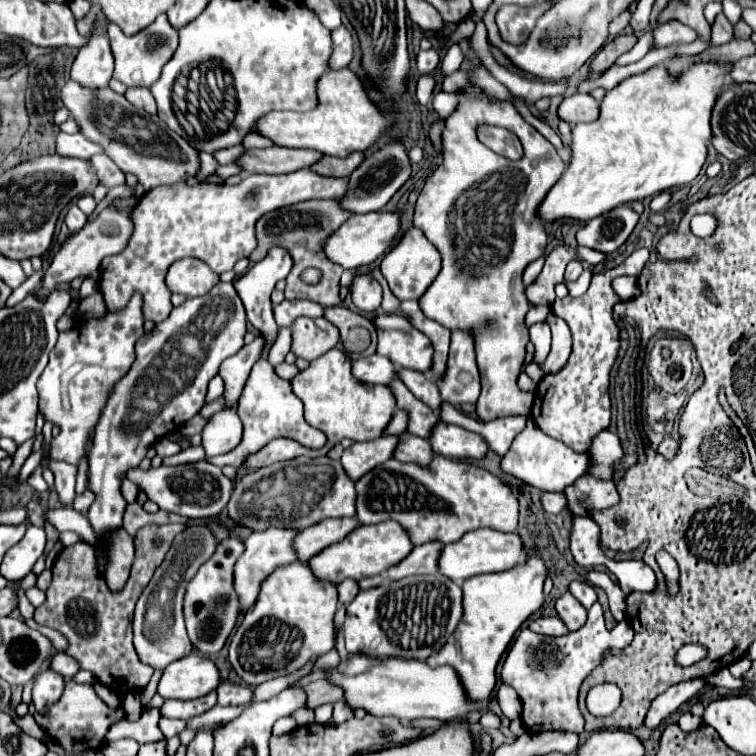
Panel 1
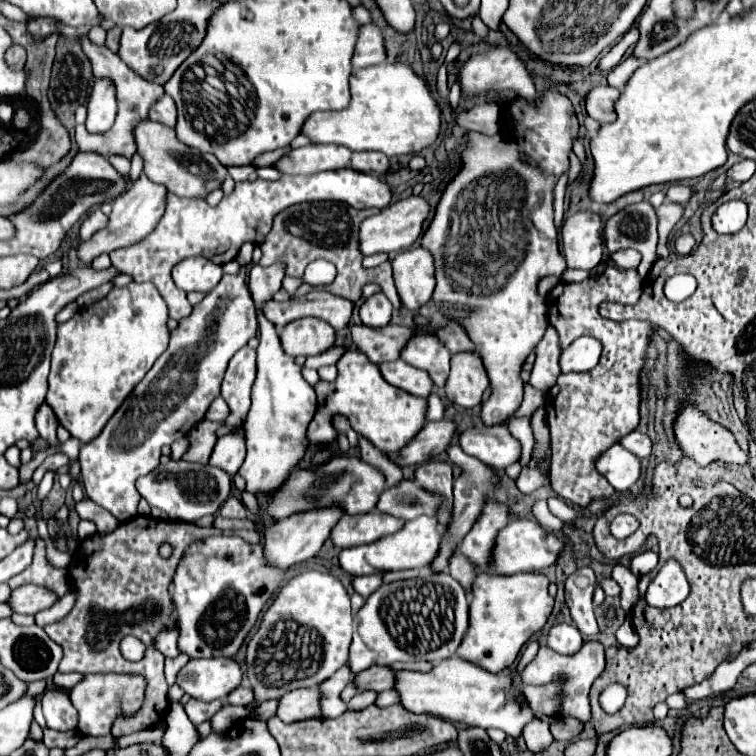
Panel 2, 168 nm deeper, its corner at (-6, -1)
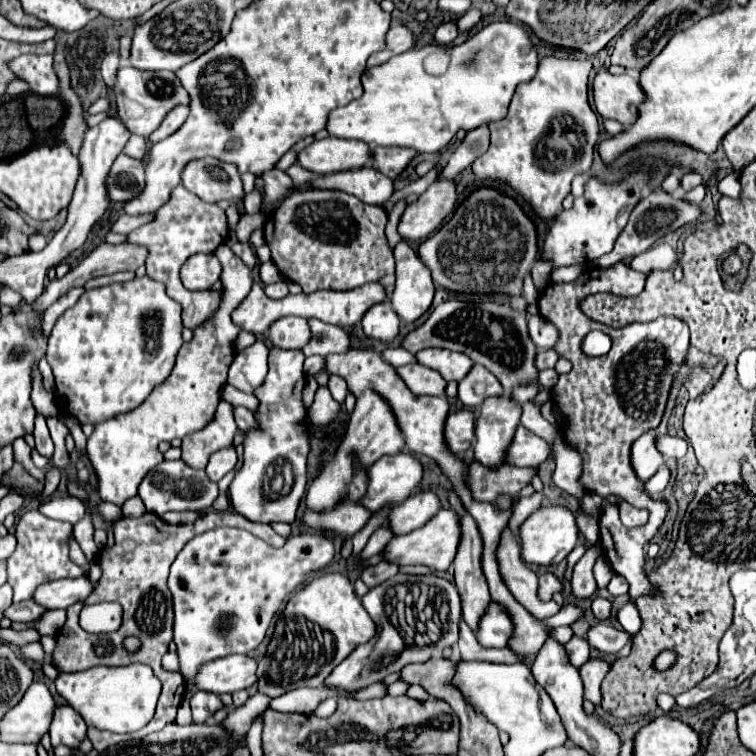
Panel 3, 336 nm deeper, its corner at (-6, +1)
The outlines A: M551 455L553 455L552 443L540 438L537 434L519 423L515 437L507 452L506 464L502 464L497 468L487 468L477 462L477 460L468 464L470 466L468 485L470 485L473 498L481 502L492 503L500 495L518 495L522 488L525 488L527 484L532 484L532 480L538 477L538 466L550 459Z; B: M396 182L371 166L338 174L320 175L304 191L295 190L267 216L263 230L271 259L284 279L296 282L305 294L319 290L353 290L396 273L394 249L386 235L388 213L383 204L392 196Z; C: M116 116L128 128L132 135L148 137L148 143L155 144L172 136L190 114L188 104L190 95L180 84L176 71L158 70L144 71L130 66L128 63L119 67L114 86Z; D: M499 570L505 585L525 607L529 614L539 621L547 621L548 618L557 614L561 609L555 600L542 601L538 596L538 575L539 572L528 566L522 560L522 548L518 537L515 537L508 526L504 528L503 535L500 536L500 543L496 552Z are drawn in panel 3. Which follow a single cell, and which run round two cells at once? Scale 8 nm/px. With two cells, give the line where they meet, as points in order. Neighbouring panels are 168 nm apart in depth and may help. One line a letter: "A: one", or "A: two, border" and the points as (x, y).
A: two, border (506, 464), (522, 466), (537, 467)
B: two, border (308, 186), (340, 189), (353, 193), (367, 203), (382, 205)
C: two, border (187, 105), (179, 104), (173, 107), (163, 117), (159, 125), (147, 136)
D: one

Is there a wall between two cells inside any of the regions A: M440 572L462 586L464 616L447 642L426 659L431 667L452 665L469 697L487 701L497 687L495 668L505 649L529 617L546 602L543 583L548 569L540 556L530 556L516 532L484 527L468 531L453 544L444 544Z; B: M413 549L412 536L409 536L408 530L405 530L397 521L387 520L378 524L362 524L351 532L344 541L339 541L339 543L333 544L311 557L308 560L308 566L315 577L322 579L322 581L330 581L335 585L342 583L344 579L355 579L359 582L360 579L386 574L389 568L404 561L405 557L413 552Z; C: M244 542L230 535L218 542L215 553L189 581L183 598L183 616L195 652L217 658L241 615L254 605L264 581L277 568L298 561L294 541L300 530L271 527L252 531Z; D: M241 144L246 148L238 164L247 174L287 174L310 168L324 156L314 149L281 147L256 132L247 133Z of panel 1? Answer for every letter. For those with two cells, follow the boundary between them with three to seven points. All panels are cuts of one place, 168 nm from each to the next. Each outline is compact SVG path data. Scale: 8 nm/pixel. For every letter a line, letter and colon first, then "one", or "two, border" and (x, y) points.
A: two, border (529, 555), (523, 564), (500, 572), (476, 574), (468, 578), (461, 585)
B: one
C: two, border (244, 542), (244, 550), (233, 567), (233, 585), (239, 598), (239, 610), (242, 613)
D: two, border (275, 144), (263, 148), (248, 148), (246, 150)

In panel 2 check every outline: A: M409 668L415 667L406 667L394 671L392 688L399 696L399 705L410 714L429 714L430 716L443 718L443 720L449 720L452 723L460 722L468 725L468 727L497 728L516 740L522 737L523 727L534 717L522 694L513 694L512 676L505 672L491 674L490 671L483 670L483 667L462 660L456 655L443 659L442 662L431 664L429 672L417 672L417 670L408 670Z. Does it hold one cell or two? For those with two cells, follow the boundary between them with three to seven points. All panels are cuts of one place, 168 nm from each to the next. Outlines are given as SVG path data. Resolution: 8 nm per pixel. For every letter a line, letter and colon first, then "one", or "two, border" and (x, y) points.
A: one

